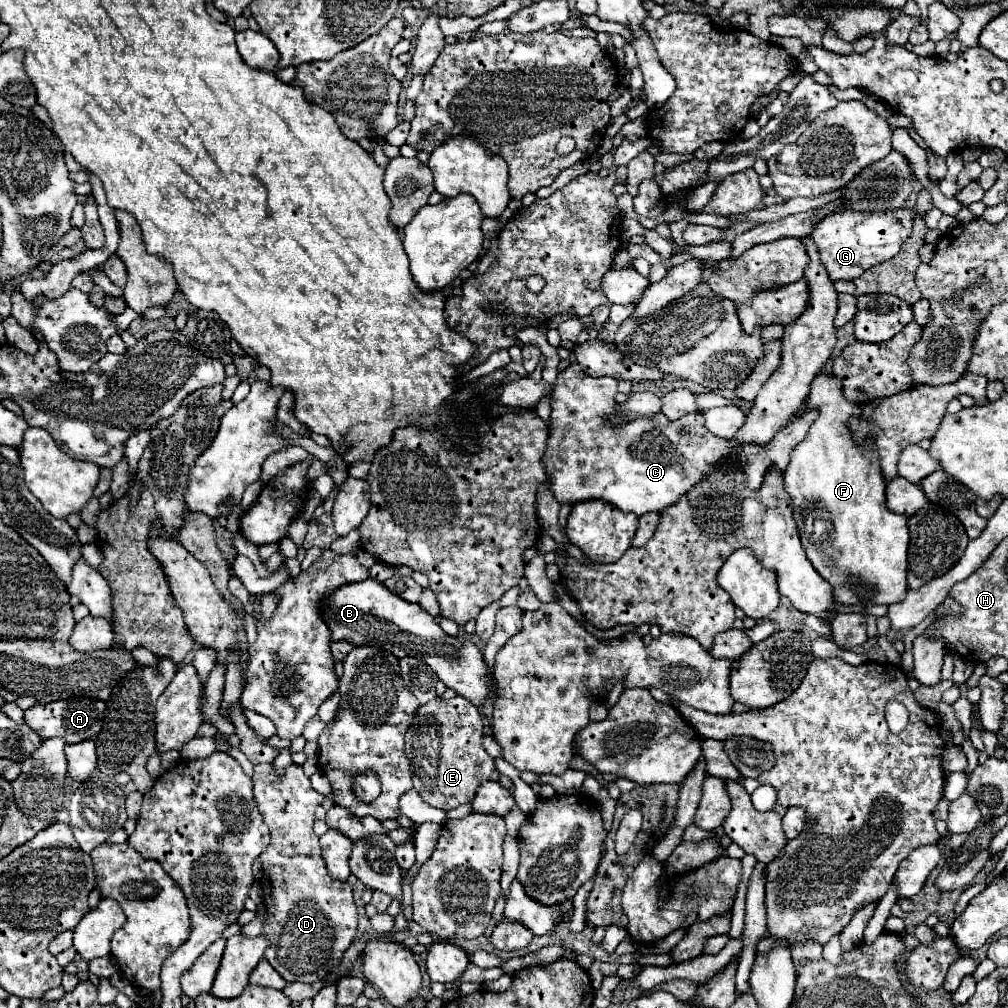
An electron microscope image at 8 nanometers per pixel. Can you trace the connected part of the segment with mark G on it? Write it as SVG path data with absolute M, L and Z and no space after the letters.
M907 208L885 210L885 212L865 212L865 214L845 210L823 218L809 234L809 238L819 248L821 264L825 266L833 282L853 280L861 276L867 268L895 256L901 244L905 242L905 238L909 238L911 224L913 224L913 212Z

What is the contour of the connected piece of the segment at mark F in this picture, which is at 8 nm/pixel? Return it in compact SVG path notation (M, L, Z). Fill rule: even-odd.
M823 372L813 380L805 404L805 408L819 410L819 418L813 422L803 442L793 450L793 460L785 470L785 490L793 498L795 520L807 558L833 586L833 598L839 604L889 604L889 598L905 598L908 592L907 518L893 514L885 506L885 478L879 468L875 446L871 442L857 444L849 436L847 420L851 416L861 416L859 404L847 402L841 392L841 382Z

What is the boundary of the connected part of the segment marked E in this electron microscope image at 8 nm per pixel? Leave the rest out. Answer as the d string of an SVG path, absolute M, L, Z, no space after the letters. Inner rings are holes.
M461 696L451 700L435 698L419 706L413 724L405 732L405 754L411 762L413 788L425 804L453 810L473 802L479 784L489 780L495 770L495 760L483 748L483 736L485 724L481 722L481 714Z

